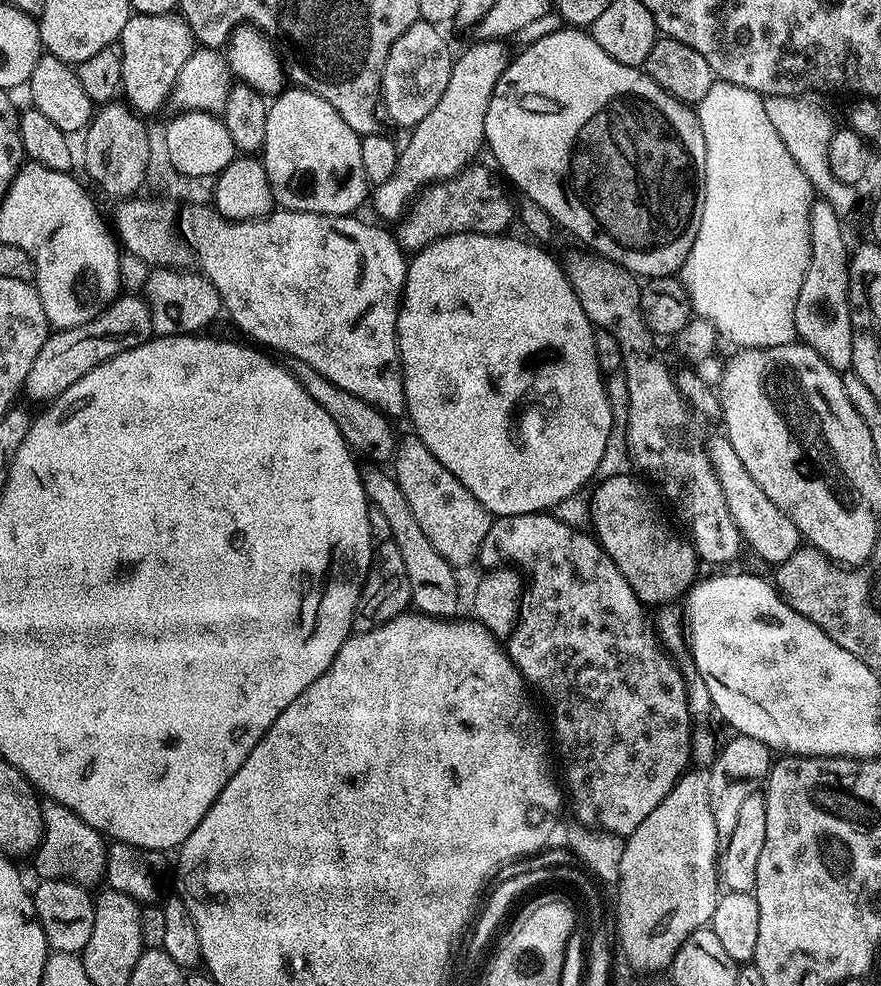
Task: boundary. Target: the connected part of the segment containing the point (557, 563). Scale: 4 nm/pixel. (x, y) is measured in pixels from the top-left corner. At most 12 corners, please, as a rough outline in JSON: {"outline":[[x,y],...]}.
{"outline":[[498,516],[508,657],[581,821],[626,838],[690,760],[688,691],[591,535]]}

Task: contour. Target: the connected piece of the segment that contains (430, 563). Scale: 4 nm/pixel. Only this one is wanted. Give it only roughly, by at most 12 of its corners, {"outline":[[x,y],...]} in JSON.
{"outline":[[363,469],[410,577],[415,611],[455,617],[457,569],[426,538],[395,475]]}

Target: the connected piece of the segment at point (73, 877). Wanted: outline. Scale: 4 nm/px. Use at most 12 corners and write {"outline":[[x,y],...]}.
{"outline":[[45,799],[34,853],[40,880],[93,886],[108,844],[74,810]]}

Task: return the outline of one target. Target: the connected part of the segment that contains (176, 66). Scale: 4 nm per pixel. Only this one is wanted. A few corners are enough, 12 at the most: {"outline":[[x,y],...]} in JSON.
{"outline":[[183,16],[122,26],[122,90],[142,114],[169,101],[198,45]]}

